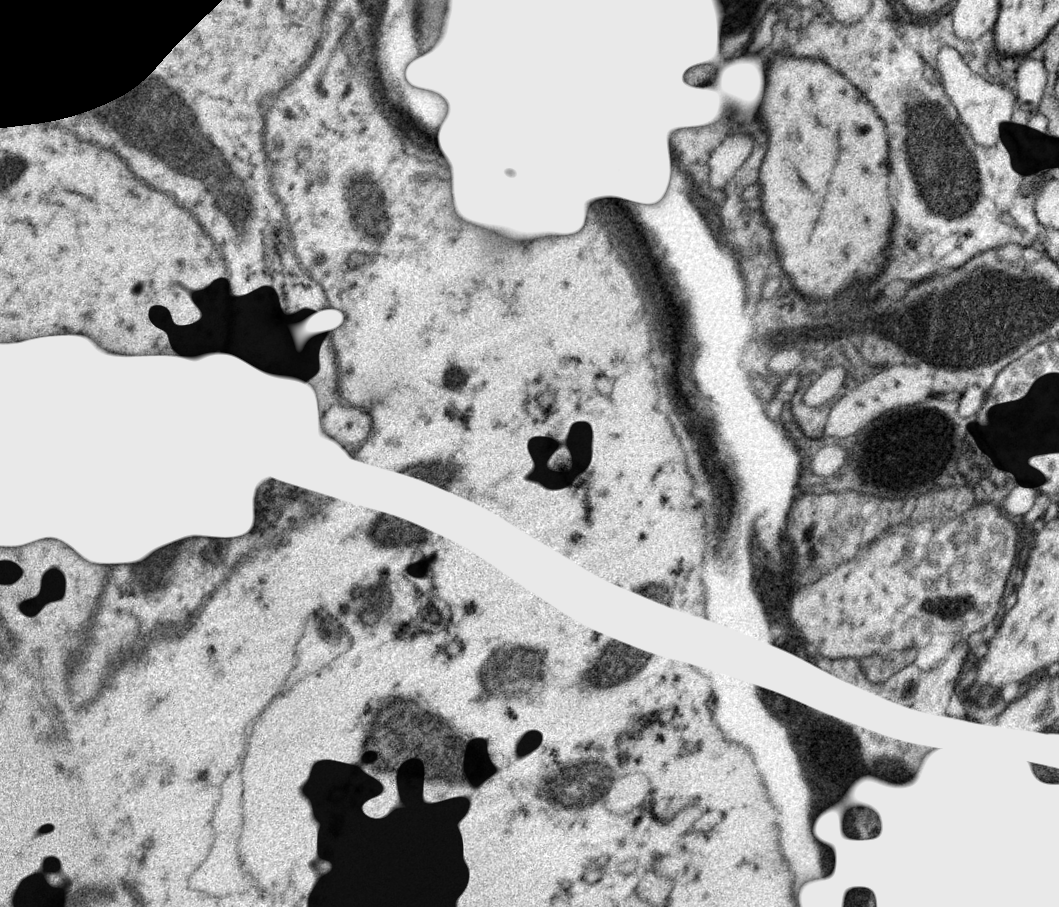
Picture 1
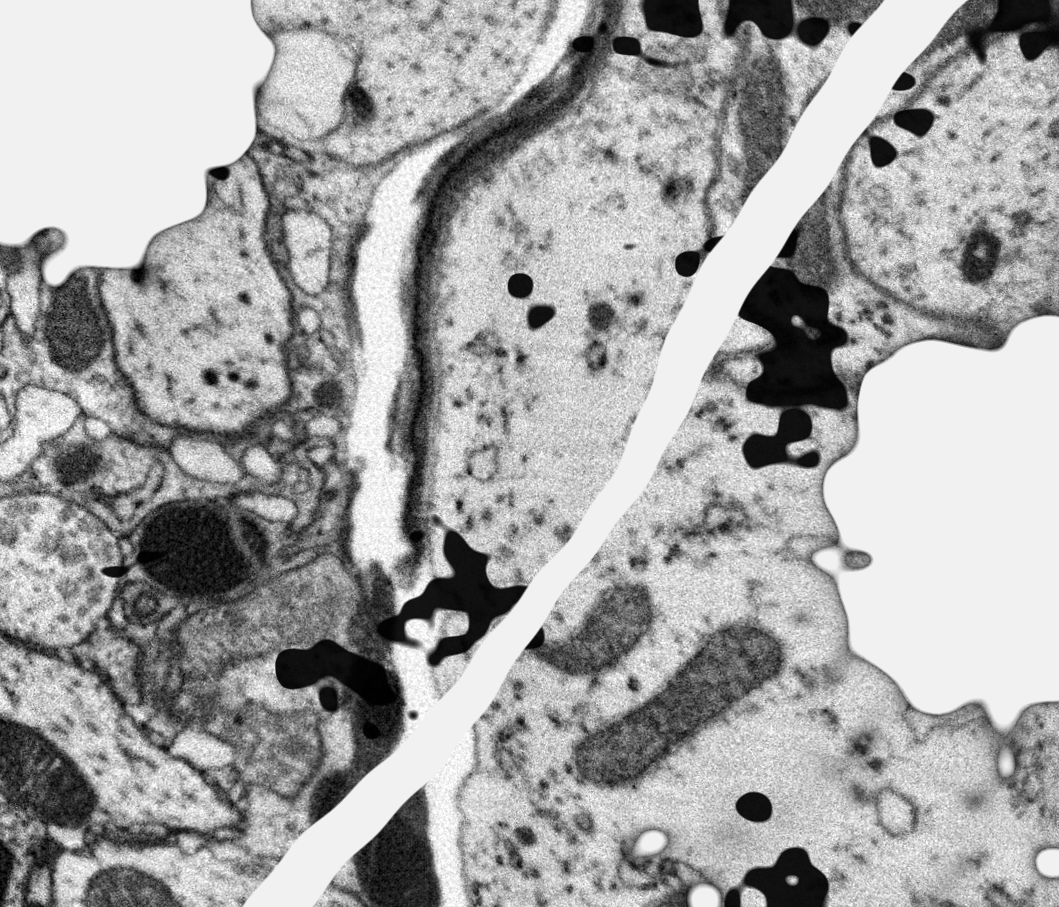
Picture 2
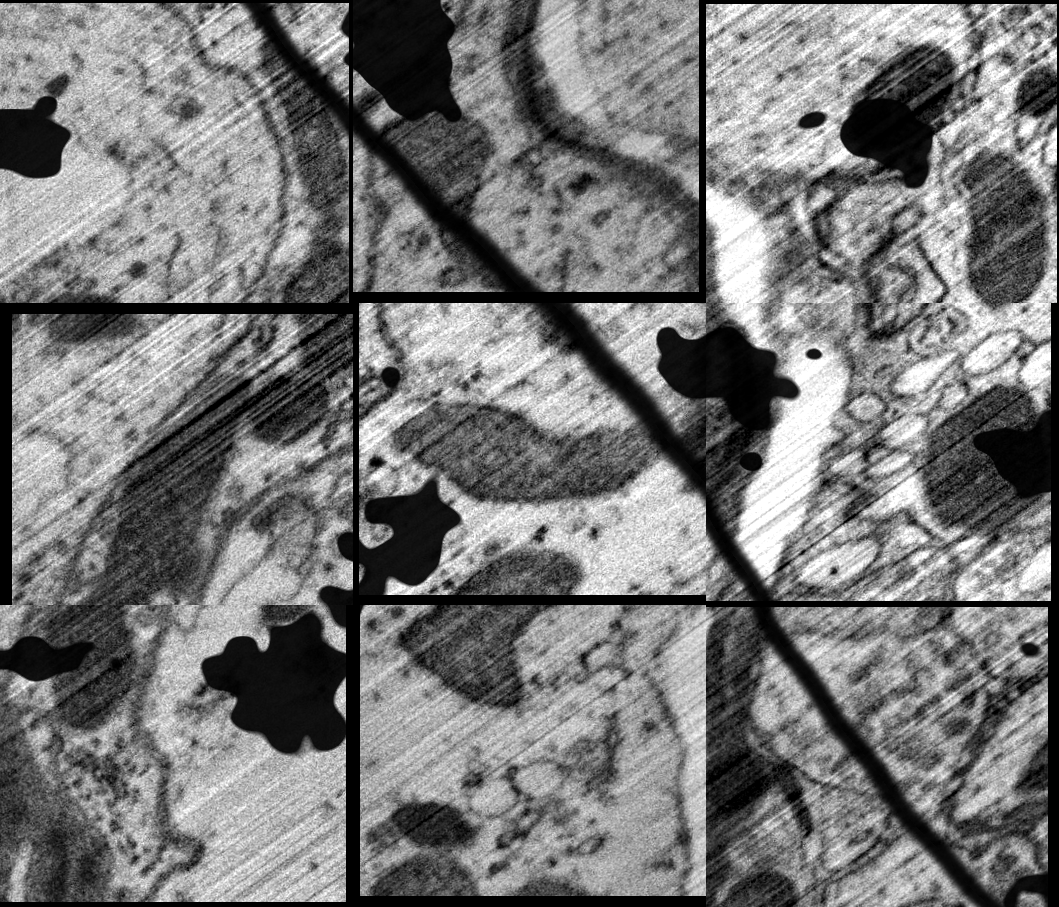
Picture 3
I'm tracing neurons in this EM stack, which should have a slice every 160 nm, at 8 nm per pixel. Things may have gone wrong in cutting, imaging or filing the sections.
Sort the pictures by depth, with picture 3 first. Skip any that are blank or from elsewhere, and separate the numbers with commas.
3, 1, 2

